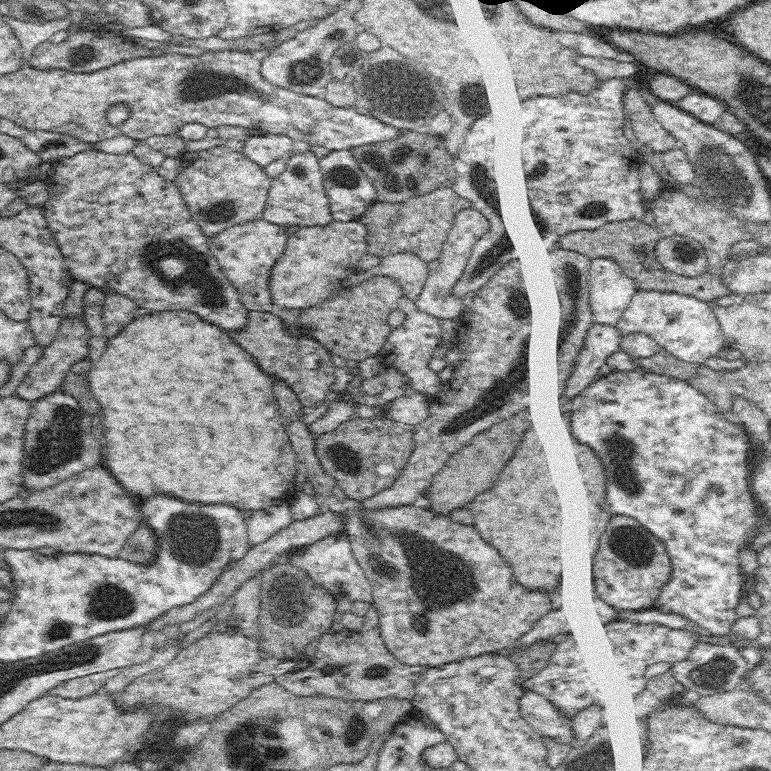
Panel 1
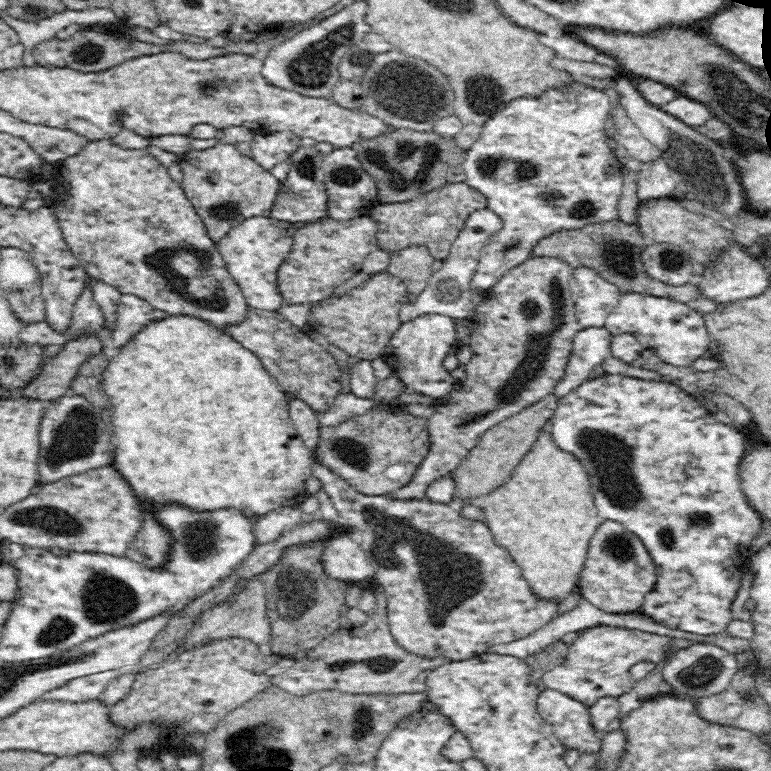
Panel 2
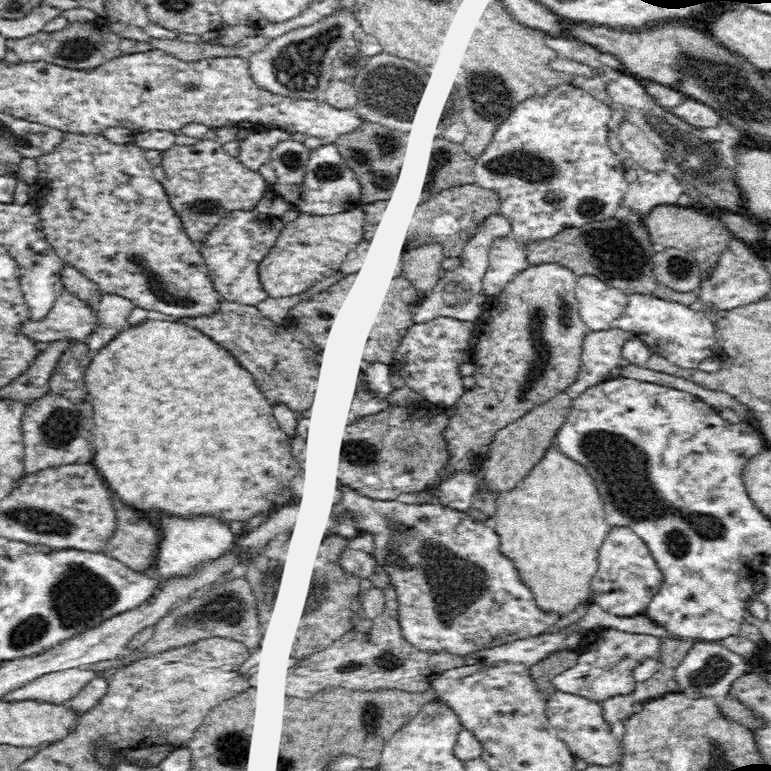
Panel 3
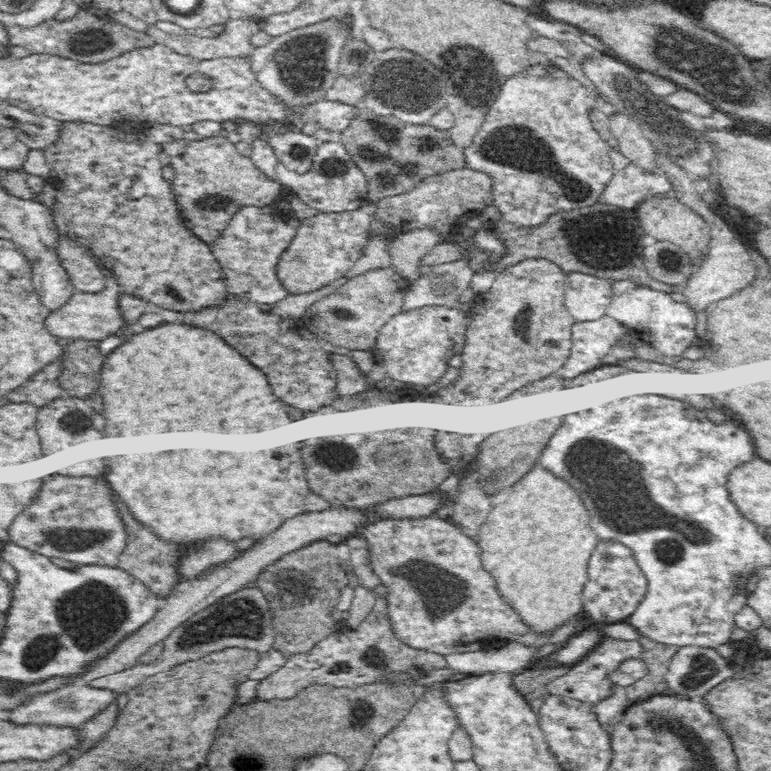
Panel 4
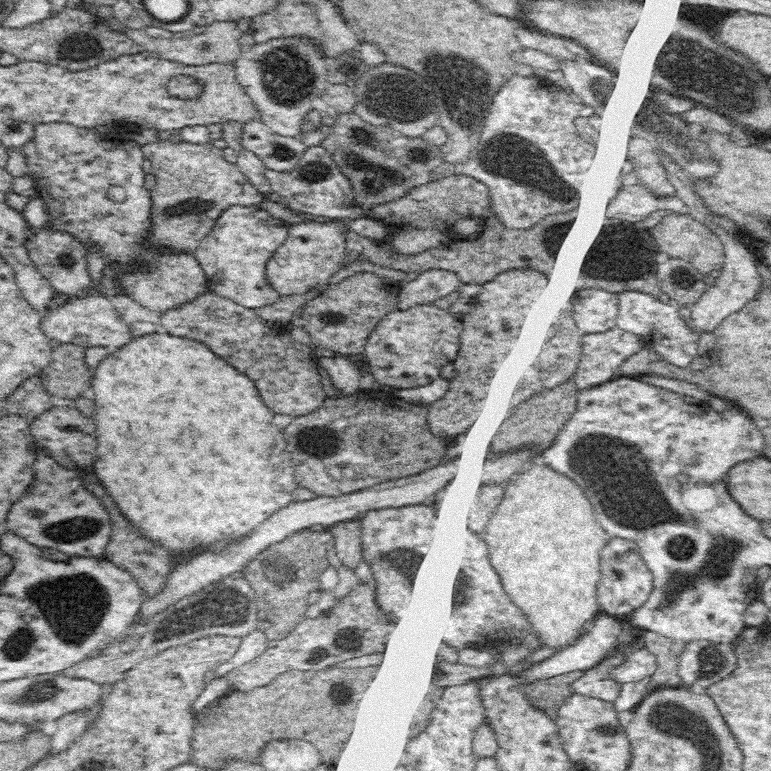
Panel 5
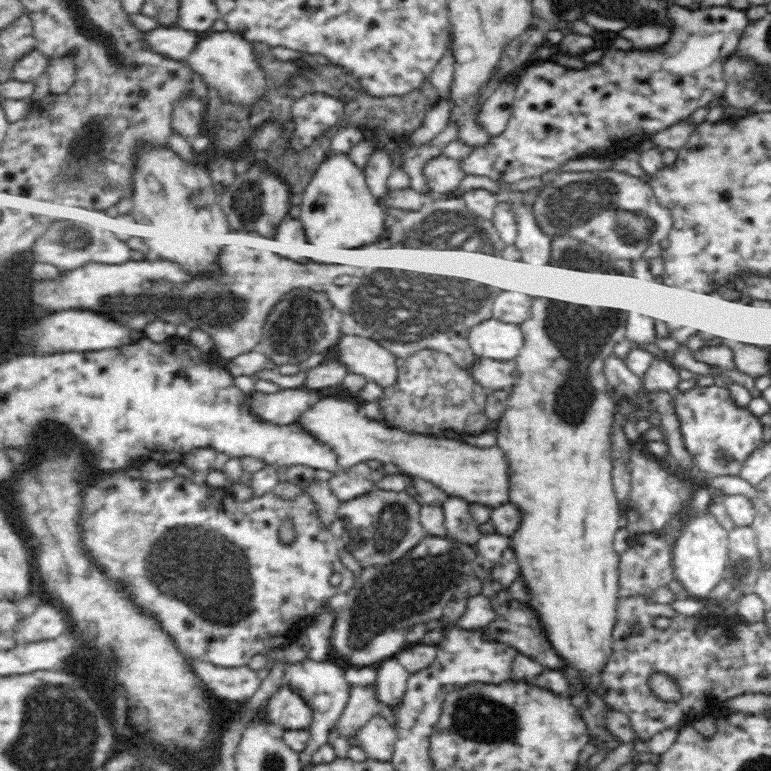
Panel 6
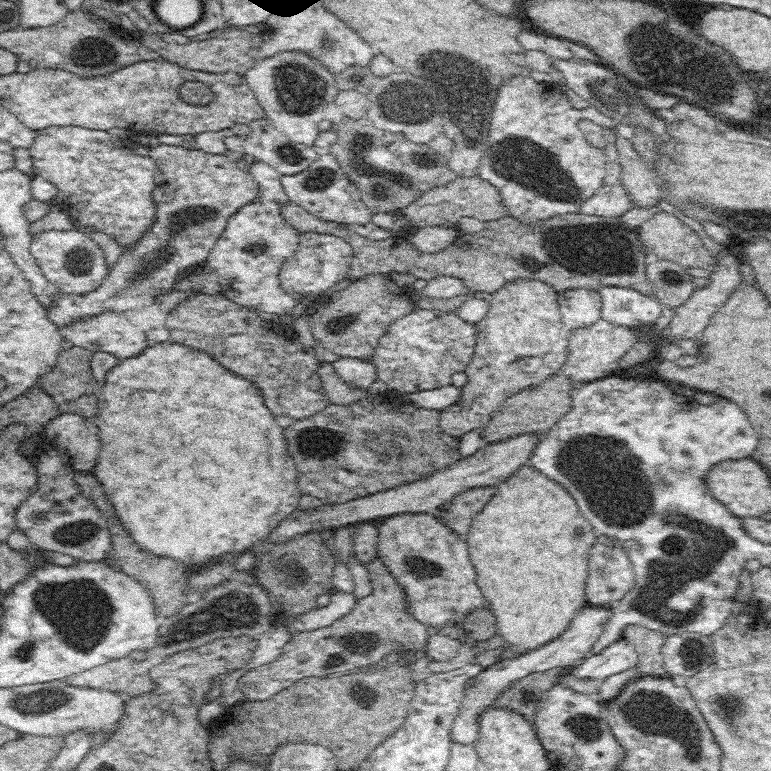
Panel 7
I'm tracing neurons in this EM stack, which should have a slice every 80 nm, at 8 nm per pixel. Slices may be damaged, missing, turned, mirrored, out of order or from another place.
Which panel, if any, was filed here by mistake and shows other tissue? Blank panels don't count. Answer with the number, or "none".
6

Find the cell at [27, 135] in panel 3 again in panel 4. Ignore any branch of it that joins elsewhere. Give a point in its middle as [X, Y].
[35, 131]

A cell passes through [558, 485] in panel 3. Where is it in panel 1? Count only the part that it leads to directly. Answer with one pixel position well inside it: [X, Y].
[534, 514]

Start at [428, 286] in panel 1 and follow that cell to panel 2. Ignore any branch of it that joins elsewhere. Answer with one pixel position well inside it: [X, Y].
[448, 292]

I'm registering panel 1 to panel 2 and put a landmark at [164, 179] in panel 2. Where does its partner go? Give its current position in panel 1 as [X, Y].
[154, 181]

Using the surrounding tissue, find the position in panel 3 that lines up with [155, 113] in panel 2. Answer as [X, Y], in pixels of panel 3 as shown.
[143, 110]

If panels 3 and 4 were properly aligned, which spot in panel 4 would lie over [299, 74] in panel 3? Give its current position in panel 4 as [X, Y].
[306, 68]

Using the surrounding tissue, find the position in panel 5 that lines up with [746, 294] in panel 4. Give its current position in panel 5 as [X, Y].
[758, 307]

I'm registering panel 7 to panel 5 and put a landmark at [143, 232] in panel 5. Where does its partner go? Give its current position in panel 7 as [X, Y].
[158, 237]

